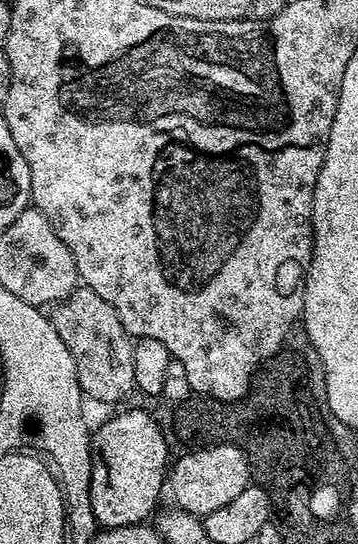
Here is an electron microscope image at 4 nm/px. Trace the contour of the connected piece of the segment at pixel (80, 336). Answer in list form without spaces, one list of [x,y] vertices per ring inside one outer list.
[[[80,285],[71,295],[60,300],[51,308],[50,318],[54,325],[54,333],[62,337],[62,345],[70,349],[70,353],[76,362],[76,372],[78,373],[78,385],[81,391],[89,400],[97,399],[100,403],[116,403],[119,399],[124,399],[128,394],[133,394],[136,382],[134,381],[134,342],[133,336],[128,334],[127,329],[118,321],[118,313],[98,297],[89,287]]]

